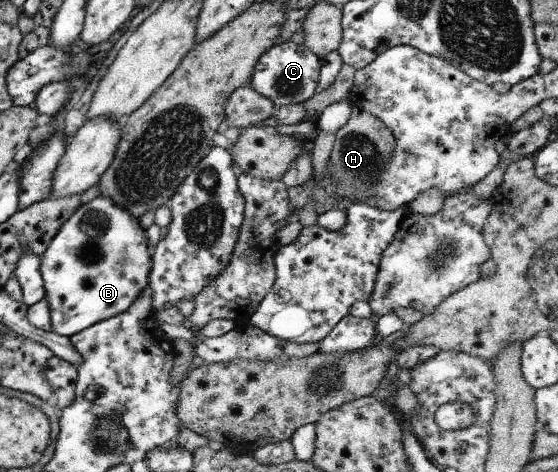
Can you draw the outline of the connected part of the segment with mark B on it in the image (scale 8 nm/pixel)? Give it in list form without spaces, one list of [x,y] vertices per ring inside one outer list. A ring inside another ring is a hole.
[[[98,195],[87,203],[79,203],[76,207],[76,211],[60,225],[56,235],[52,238],[52,241],[46,247],[46,251],[43,251],[39,258],[39,271],[44,287],[44,297],[46,297],[46,303],[50,307],[50,325],[52,325],[52,332],[69,338],[71,335],[94,325],[100,323],[105,319],[110,319],[115,315],[120,315],[123,311],[126,311],[134,299],[138,299],[138,295],[142,293],[142,290],[147,286],[149,282],[149,271],[151,266],[151,251],[146,239],[146,233],[139,226],[138,219],[130,217],[126,211],[122,211],[122,207],[118,207],[108,199],[108,197],[102,197]]]

